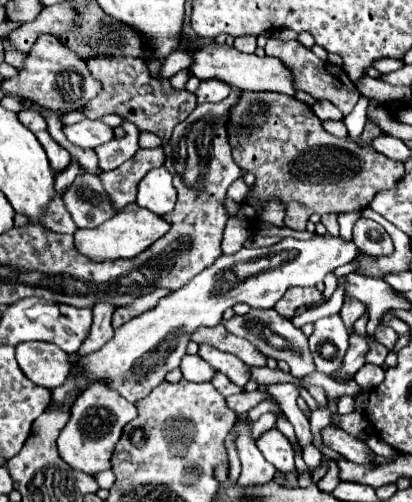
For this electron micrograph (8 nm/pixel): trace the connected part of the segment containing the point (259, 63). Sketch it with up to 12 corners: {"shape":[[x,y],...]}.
{"shape":[[228,44],[192,48],[190,76],[294,96],[276,58]]}

